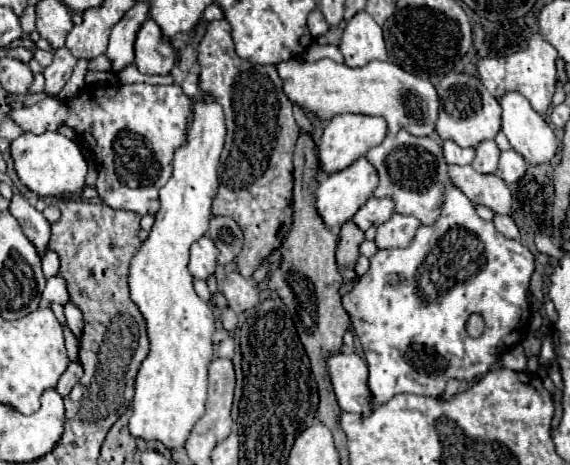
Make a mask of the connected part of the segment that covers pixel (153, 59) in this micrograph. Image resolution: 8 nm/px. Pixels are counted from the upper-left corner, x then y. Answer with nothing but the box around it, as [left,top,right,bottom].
[134,19,178,75]

